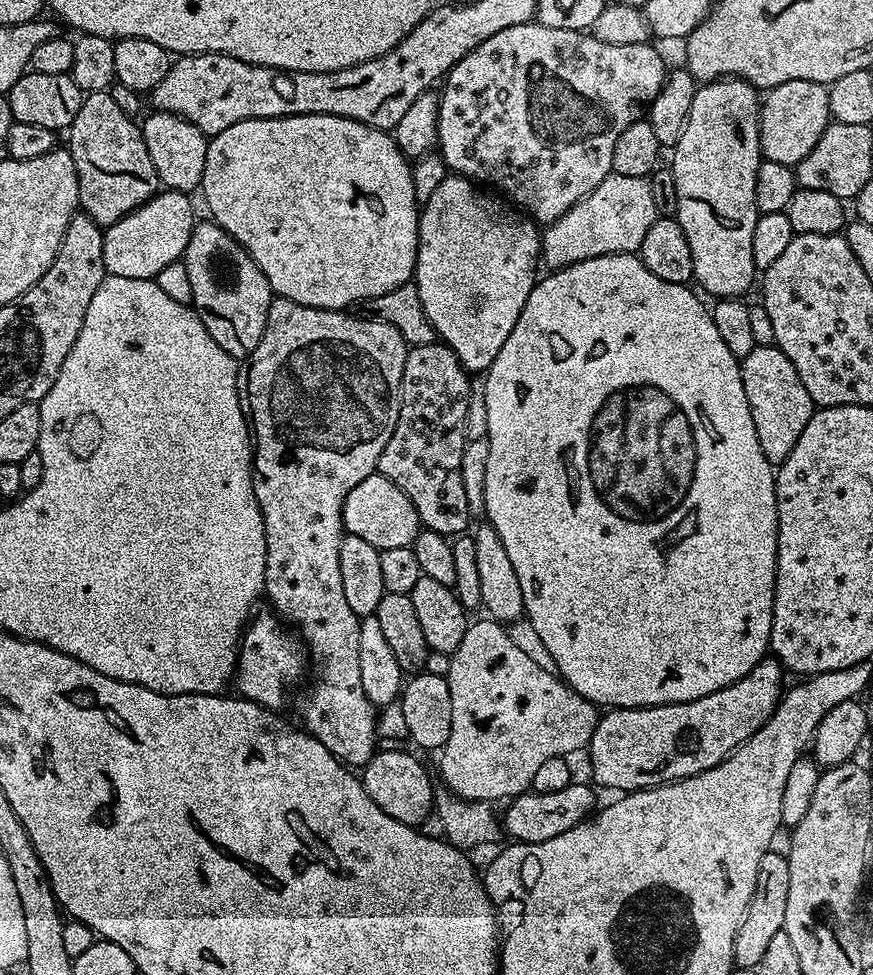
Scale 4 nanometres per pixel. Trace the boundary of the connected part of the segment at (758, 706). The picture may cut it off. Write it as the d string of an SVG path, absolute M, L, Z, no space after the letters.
M765 658L757 662L750 674L722 690L714 690L714 694L706 694L706 698L681 704L656 704L652 708L614 708L605 711L596 724L592 743L586 752L592 759L591 779L612 780L614 787L624 788L620 790L639 790L658 788L673 780L685 780L718 766L745 744L767 722L770 714L774 714L780 704L780 683L784 676L786 669L779 660Z

